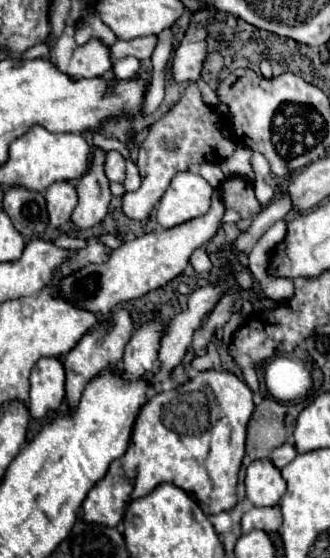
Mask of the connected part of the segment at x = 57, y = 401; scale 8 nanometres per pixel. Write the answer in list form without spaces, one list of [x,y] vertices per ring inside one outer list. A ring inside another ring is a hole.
[[[41,357],[31,371],[29,411],[35,419],[55,413],[65,397],[65,371],[57,357]]]

